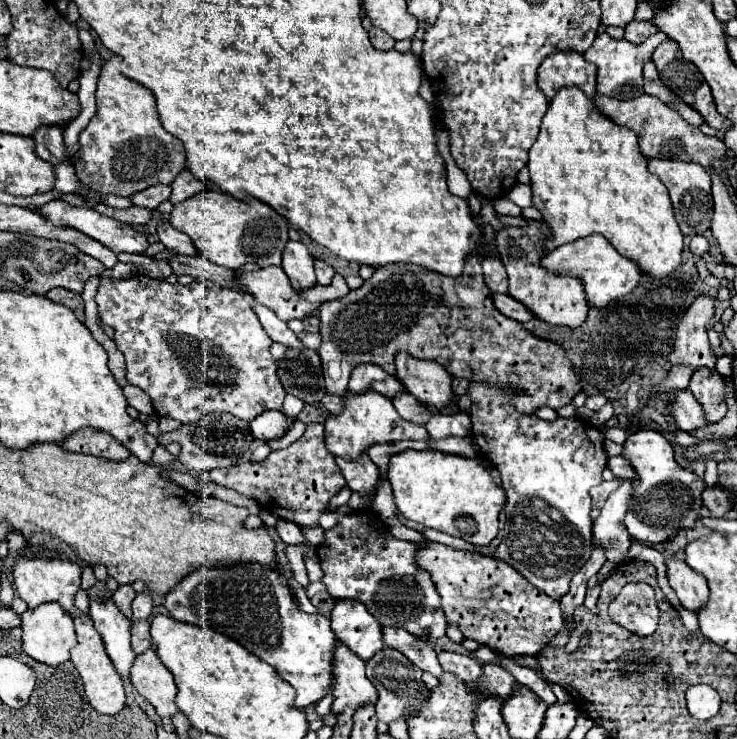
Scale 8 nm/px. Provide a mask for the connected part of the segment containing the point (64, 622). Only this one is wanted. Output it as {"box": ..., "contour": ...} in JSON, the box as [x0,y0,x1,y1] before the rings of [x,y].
{"box":[21,602,77,666],"contour":[[[49,602],[41,604],[33,610],[27,610],[21,614],[21,630],[23,630],[23,652],[31,656],[37,662],[59,666],[69,660],[69,650],[77,644],[75,628],[73,628],[73,616],[65,612],[59,604]]]}

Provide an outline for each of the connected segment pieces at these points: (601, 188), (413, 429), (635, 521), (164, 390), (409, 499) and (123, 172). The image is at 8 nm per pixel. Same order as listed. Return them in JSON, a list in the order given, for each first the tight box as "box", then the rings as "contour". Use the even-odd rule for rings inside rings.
[{"box":[527,86,683,278],"contour":[[[575,86],[561,88],[549,102],[539,138],[529,150],[527,168],[531,176],[533,206],[543,214],[543,220],[551,232],[549,240],[545,242],[545,252],[589,234],[603,234],[621,256],[633,260],[647,276],[665,278],[681,264],[683,234],[677,226],[663,182],[647,170],[647,160],[641,156],[637,146],[637,136],[629,128],[605,118],[595,108],[593,100],[589,100]]]},{"box":[325,390,429,460],"contour":[[[365,390],[363,394],[345,394],[343,410],[339,414],[329,414],[325,420],[325,444],[333,456],[341,456],[345,460],[357,460],[369,446],[395,440],[395,438],[419,438],[427,440],[429,434],[425,426],[403,420],[393,408],[391,400],[375,390]]]},{"box":[605,430,705,544],"contour":[[[639,430],[631,434],[623,446],[613,444],[611,440],[605,442],[605,452],[609,456],[623,456],[631,462],[633,470],[639,478],[639,490],[649,494],[655,492],[659,502],[631,502],[629,510],[625,514],[625,526],[629,530],[629,536],[637,542],[649,542],[649,544],[665,544],[671,540],[679,530],[693,530],[695,522],[699,520],[699,508],[701,508],[701,492],[705,488],[705,482],[699,480],[693,472],[683,470],[675,458],[671,442],[657,430]]]},{"box":[95,274,285,424],"contour":[[[143,274],[125,280],[101,276],[99,280],[101,284],[95,294],[99,320],[113,328],[113,340],[125,356],[127,382],[151,396],[159,416],[189,424],[211,412],[229,412],[251,422],[263,410],[281,408],[285,390],[277,378],[277,360],[269,352],[273,340],[261,328],[249,296],[209,280],[195,280],[189,286],[169,284]]]},{"box":[387,450,505,546],"contour":[[[405,450],[389,462],[387,474],[397,510],[421,526],[435,528],[475,546],[489,546],[497,536],[497,518],[505,504],[503,488],[491,478],[479,458],[465,458],[437,450]]]},{"box":[75,56,185,208],"contour":[[[113,56],[101,66],[95,94],[97,112],[79,134],[81,148],[77,150],[75,172],[83,186],[77,194],[85,198],[87,208],[99,204],[107,194],[131,196],[159,182],[171,184],[185,168],[183,144],[161,126],[151,90],[125,78],[119,72],[119,62],[121,58]]]}]

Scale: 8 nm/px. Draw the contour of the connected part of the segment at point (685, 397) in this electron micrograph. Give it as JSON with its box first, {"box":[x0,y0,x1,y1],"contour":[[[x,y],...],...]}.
{"box":[669,390,705,430],"contour":[[[675,390],[673,398],[669,400],[669,410],[671,416],[675,420],[675,426],[681,430],[693,430],[693,428],[701,428],[705,426],[705,418],[703,418],[703,410],[701,404],[693,398],[693,394],[689,390]]]}

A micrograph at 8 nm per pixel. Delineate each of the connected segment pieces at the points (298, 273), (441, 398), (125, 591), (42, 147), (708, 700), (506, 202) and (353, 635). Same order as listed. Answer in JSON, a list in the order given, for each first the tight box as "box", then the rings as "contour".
[{"box":[283,240,317,292],"contour":[[[289,240],[283,252],[283,270],[291,280],[291,286],[295,286],[297,292],[303,292],[307,288],[317,286],[315,268],[313,268],[313,256],[305,248],[303,242]]]},{"box":[395,354,451,408],"contour":[[[397,354],[395,358],[397,380],[411,392],[417,400],[427,402],[435,408],[445,408],[451,402],[451,376],[447,370],[441,370],[435,362],[417,360],[411,354]]]},{"box":[113,584,135,618],"contour":[[[131,584],[119,586],[119,588],[115,590],[115,594],[113,594],[113,600],[115,600],[117,608],[119,608],[127,618],[131,618],[131,602],[133,602],[133,598],[135,598],[135,592],[133,592],[133,586],[131,586]]]},{"box":[35,126,75,164],"contour":[[[45,126],[35,130],[35,154],[41,156],[41,160],[47,160],[51,164],[61,164],[63,160],[69,160],[71,164],[75,158],[65,156],[65,144],[63,144],[63,130],[59,126]]]},{"box":[686,684,721,720],"contour":[[[707,684],[691,686],[686,691],[686,700],[689,714],[693,718],[697,718],[697,720],[713,718],[719,712],[719,706],[721,706],[719,694],[711,686],[707,686]]]},{"box":[493,196,521,216],"contour":[[[507,196],[495,200],[493,202],[493,208],[495,208],[497,214],[503,214],[503,216],[521,216],[521,208],[515,206]]]},{"box":[329,600,385,660],"contour":[[[335,600],[329,620],[337,638],[353,652],[357,652],[363,660],[369,660],[385,646],[381,624],[367,612],[365,604],[361,604],[359,600]]]}]

